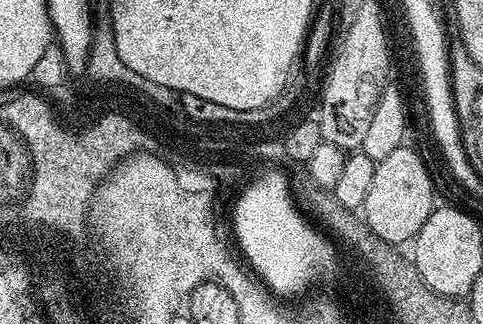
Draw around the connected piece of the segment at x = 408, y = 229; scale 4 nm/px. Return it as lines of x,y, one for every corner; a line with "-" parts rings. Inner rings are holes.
409,144
395,148
383,160
376,162
375,177
371,179
371,189
367,192
367,200
363,207
363,219
371,232
383,241
394,244
412,243
419,228
427,224
427,216
435,208
433,202
433,178
421,159
417,150
412,150

